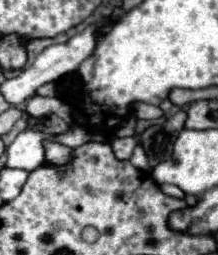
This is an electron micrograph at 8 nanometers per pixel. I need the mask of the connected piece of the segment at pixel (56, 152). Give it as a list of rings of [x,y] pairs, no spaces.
[[[43,140],[43,148],[45,148],[45,162],[43,164],[47,164],[47,166],[63,168],[73,160],[73,148],[63,146],[59,142]]]

